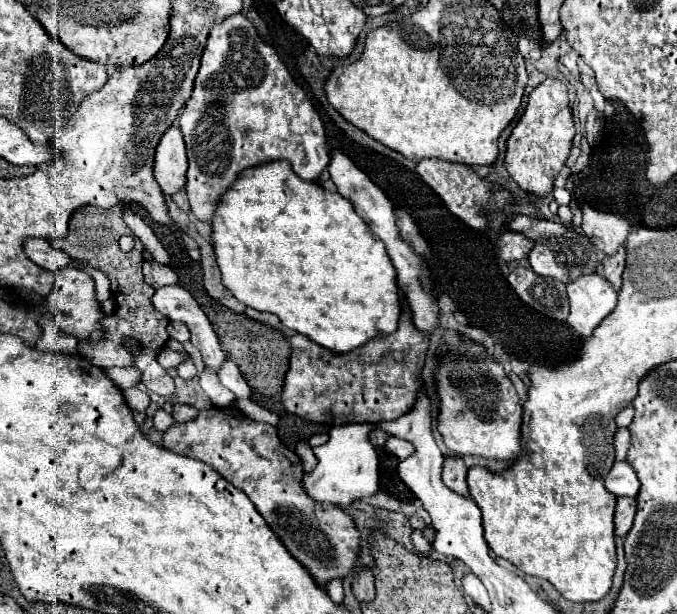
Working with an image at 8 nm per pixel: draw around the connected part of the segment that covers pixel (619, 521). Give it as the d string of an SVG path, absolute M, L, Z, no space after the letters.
M627 496L617 498L617 508L615 508L615 534L617 536L623 538L631 530L635 510L637 510L635 498L627 498Z

